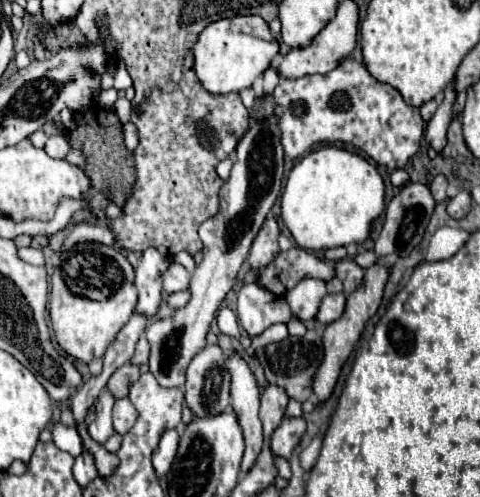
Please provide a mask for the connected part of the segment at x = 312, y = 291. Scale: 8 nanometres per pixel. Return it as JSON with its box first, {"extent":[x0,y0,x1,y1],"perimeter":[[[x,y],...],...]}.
{"extent":[285,279,327,321],"perimeter":[[[303,279],[301,283],[297,283],[293,287],[293,291],[289,291],[285,295],[293,317],[301,319],[301,321],[309,321],[317,315],[321,299],[327,295],[325,289],[325,281],[319,279]]]}

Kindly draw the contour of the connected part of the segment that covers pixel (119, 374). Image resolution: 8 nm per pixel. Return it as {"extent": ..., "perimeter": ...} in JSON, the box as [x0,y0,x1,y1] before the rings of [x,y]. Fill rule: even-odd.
{"extent":[107,363,139,399],"perimeter":[[[125,363],[123,367],[119,367],[109,383],[107,383],[107,389],[109,393],[115,397],[115,399],[123,399],[129,395],[129,387],[139,379],[139,367],[133,365],[133,363]]]}

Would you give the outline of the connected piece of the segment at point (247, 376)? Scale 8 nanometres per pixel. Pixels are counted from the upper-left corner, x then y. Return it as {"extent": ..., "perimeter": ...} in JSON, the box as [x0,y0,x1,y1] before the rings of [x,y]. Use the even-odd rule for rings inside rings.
{"extent":[225,353,263,473],"perimeter":[[[231,353],[225,361],[225,369],[231,375],[231,407],[237,415],[237,421],[243,431],[245,439],[245,453],[241,461],[241,471],[247,473],[249,467],[255,463],[257,455],[261,453],[263,431],[259,421],[259,385],[257,377],[241,357],[241,353]]]}

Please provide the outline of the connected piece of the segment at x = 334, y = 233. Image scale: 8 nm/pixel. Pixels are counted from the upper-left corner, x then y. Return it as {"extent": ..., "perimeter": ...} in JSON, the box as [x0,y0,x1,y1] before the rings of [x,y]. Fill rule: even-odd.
{"extent":[281,147,385,251],"perimeter":[[[323,147],[305,155],[291,171],[283,197],[281,217],[299,247],[325,251],[363,243],[373,221],[385,211],[385,185],[377,169],[347,149]]]}

